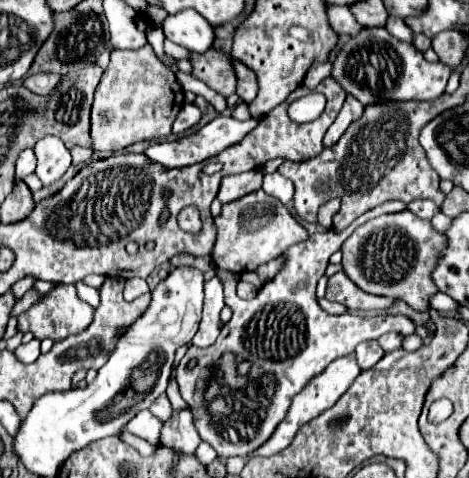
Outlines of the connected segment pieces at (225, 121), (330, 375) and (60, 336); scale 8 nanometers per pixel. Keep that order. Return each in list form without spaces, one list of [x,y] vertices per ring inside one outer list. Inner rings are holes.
[[[219,114],[217,118],[213,118],[207,126],[203,126],[201,130],[189,134],[189,136],[183,136],[179,140],[173,140],[173,142],[155,142],[151,144],[145,154],[153,160],[153,162],[159,162],[163,164],[165,168],[185,168],[185,166],[191,166],[191,164],[197,164],[197,162],[205,162],[213,156],[217,156],[219,152],[223,152],[229,144],[235,144],[239,142],[247,132],[251,132],[251,128],[255,128],[255,124],[259,124],[259,120],[251,118],[247,122],[241,122],[241,120],[235,120],[233,116],[225,116],[225,114]]]
[[[355,354],[343,356],[343,358],[335,360],[335,362],[331,362],[329,368],[325,368],[319,376],[315,376],[315,378],[295,396],[295,400],[293,400],[293,404],[291,404],[291,408],[289,408],[289,414],[285,416],[283,424],[279,424],[279,430],[275,430],[275,434],[271,436],[271,440],[265,442],[265,444],[263,444],[257,452],[253,452],[251,456],[271,456],[271,454],[277,454],[277,452],[281,452],[283,448],[287,448],[287,444],[291,444],[291,440],[295,438],[297,430],[299,430],[303,424],[307,424],[309,420],[317,418],[323,410],[327,410],[327,408],[331,408],[333,404],[337,404],[337,400],[349,390],[349,386],[355,382],[357,376],[359,376],[359,366],[357,366],[357,360],[355,360]]]
[[[61,284],[57,286],[53,292],[45,294],[47,300],[43,300],[43,304],[35,306],[35,308],[29,308],[29,312],[23,312],[19,316],[19,330],[21,332],[33,332],[33,336],[37,340],[45,340],[45,338],[51,338],[53,342],[61,342],[65,338],[69,338],[71,334],[79,334],[83,330],[87,330],[87,326],[93,322],[93,314],[95,314],[95,308],[89,306],[87,302],[83,302],[77,292],[75,292],[75,286],[73,284]]]

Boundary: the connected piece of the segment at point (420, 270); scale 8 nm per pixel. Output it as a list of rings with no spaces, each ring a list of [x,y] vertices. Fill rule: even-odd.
[[[409,210],[397,214],[385,214],[359,226],[341,246],[343,272],[367,294],[389,296],[405,300],[415,312],[429,310],[429,298],[439,292],[431,274],[439,264],[441,250],[447,248],[447,236],[433,230],[429,220],[421,220]],[[365,248],[379,248],[379,266],[387,266],[391,260],[399,268],[379,268],[379,280],[371,278],[365,270]]]

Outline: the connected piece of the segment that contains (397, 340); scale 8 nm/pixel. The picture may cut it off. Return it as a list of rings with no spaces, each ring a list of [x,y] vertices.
[[[389,332],[389,334],[385,334],[385,336],[379,338],[379,344],[381,344],[381,348],[383,348],[385,352],[399,350],[399,348],[403,346],[403,334],[393,334],[393,332]]]

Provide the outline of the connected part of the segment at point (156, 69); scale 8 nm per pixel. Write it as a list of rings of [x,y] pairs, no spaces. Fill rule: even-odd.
[[[145,44],[139,50],[119,50],[113,48],[107,70],[101,76],[101,82],[95,90],[95,102],[91,110],[91,136],[95,138],[95,150],[117,152],[141,140],[163,140],[171,134],[171,124],[179,110],[183,108],[183,90],[175,74],[159,62],[151,44]]]

